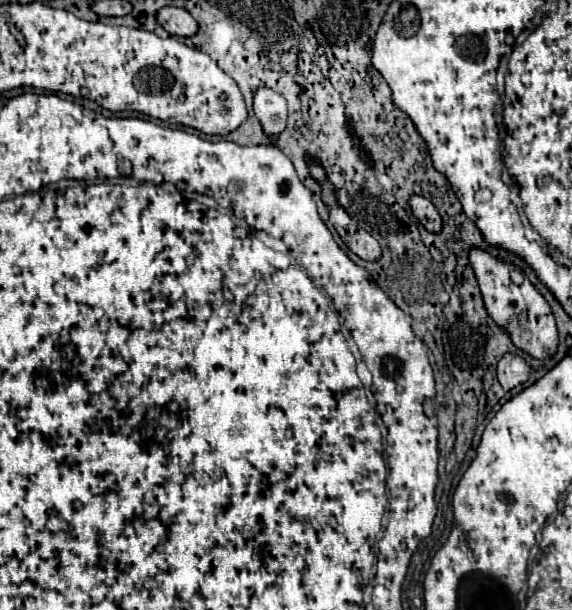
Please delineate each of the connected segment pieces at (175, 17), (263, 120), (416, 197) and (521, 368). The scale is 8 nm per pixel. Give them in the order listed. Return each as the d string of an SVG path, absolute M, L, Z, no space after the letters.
M174 6L160 8L156 14L156 20L172 36L194 36L198 30L196 20L186 10L174 8Z
M260 88L256 92L254 114L260 118L260 124L268 134L278 134L286 128L286 100L270 88Z
M412 194L408 202L410 202L410 208L412 208L412 214L418 218L418 222L428 232L440 232L442 220L440 220L440 214L438 214L438 210L434 208L434 204L430 200L426 200L420 194Z
M504 354L496 366L496 374L498 374L498 382L502 384L502 388L508 392L514 386L520 386L528 380L530 368L526 366L526 362L516 356L516 354Z

